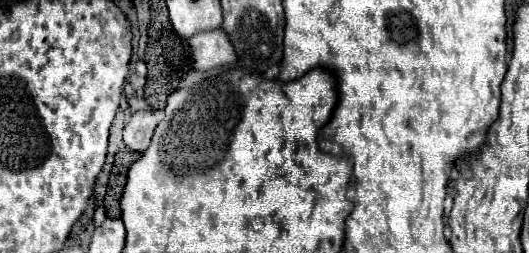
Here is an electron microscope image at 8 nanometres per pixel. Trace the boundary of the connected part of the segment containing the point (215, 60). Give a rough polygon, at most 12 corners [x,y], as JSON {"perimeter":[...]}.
{"perimeter":[[220,30],[190,38],[194,70],[236,64],[230,36]]}

